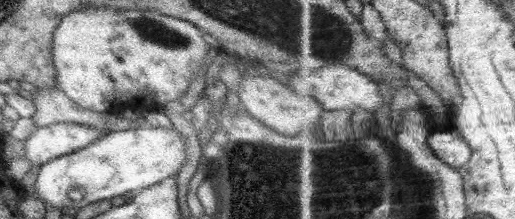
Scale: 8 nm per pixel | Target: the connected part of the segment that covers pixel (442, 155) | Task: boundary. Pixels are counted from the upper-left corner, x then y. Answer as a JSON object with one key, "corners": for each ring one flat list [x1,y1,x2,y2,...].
{"corners":[[453,130,433,132,429,144,435,156,453,168,460,169,471,160,472,146]]}

